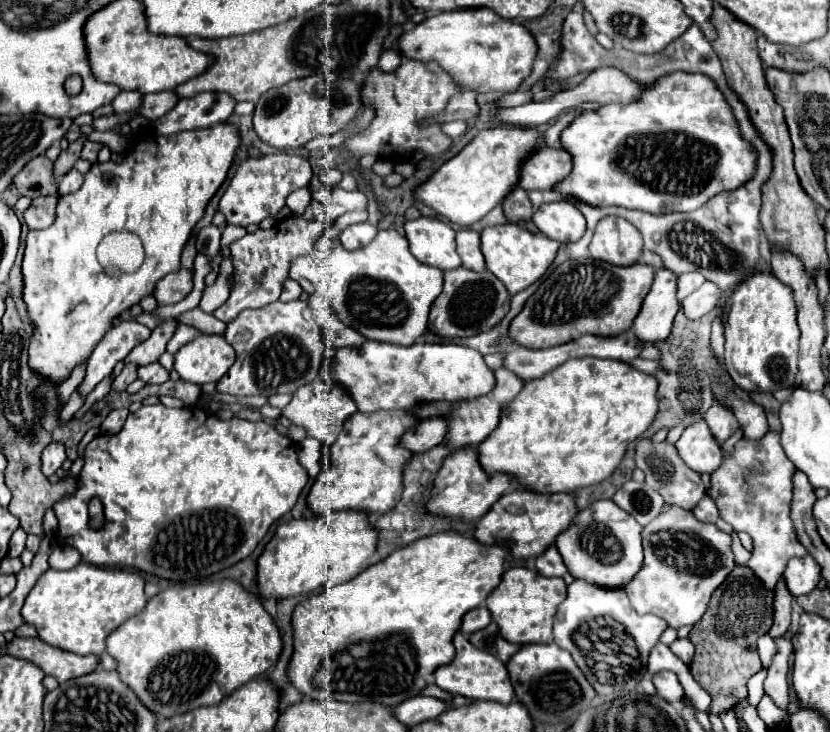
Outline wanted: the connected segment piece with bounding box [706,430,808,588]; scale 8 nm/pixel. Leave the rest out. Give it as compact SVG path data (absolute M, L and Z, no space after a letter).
M768 430L760 440L742 438L730 452L724 452L722 466L712 472L710 488L706 492L712 500L716 500L720 518L726 520L734 532L748 532L752 536L754 550L748 566L766 588L776 586L790 558L808 555L800 540L794 536L790 520L794 472L794 464L786 458L780 446L780 432Z

